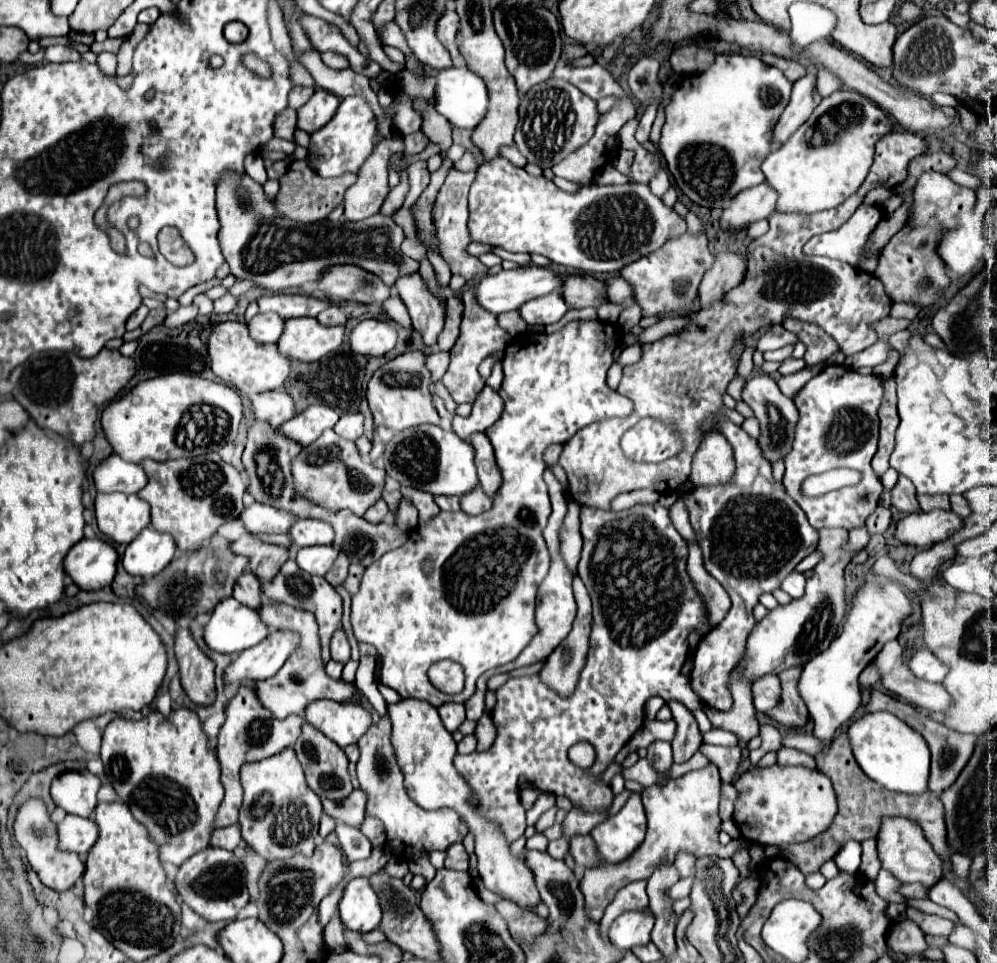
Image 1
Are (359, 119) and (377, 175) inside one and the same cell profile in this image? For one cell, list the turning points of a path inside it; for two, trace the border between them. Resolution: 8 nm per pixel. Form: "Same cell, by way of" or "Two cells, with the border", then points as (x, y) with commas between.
Two cells, with the border (357, 175), (358, 171), (361, 170), (361, 168), (363, 167), (363, 164), (365, 164), (365, 162), (371, 157), (372, 151), (375, 149), (377, 142)

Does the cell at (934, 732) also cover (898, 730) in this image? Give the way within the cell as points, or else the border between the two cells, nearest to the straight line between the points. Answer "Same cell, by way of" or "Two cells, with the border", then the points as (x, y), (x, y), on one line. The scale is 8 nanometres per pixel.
Two cells, with the border (878, 712), (891, 712), (891, 714), (895, 714), (895, 716), (904, 720), (911, 728), (918, 730), (930, 748), (930, 760)

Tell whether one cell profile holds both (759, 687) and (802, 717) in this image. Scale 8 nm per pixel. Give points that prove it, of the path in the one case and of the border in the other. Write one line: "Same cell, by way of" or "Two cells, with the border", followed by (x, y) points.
Two cells, with the border (766, 714), (775, 708), (776, 703), (779, 703), (780, 700), (782, 688), (778, 675)

